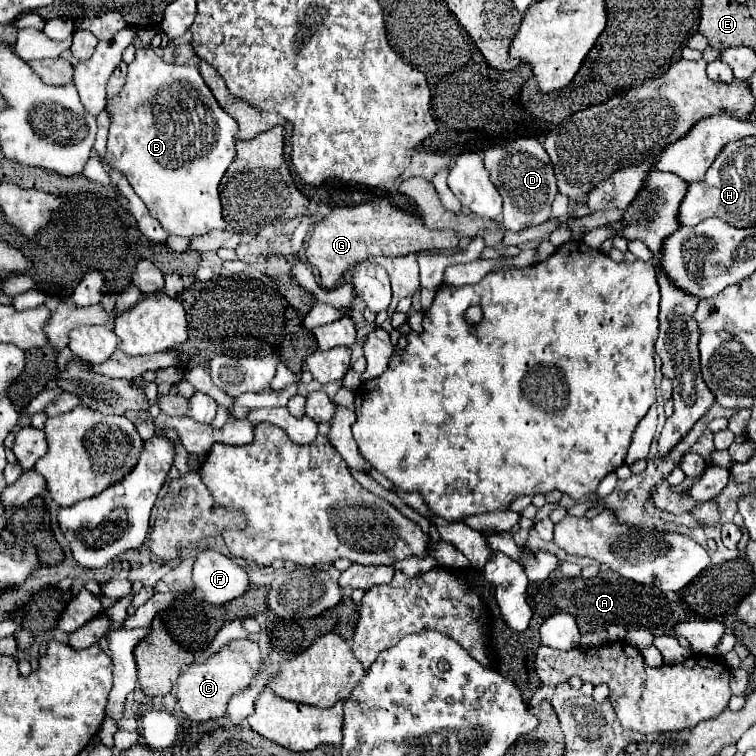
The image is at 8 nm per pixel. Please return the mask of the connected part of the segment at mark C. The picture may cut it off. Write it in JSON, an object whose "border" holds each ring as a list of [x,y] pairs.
{"border":[[[242,638],[232,640],[230,644],[220,648],[216,654],[212,654],[202,664],[188,666],[176,682],[176,698],[178,698],[182,712],[190,720],[196,720],[196,722],[222,718],[226,714],[230,696],[238,690],[244,690],[250,684],[250,680],[258,672],[261,662],[262,656],[258,644],[248,638]]]}

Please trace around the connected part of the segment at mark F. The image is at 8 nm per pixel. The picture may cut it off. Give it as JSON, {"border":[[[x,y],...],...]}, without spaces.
{"border":[[[204,550],[194,564],[194,584],[204,594],[204,600],[220,606],[242,596],[250,578],[246,570],[216,550]]]}

